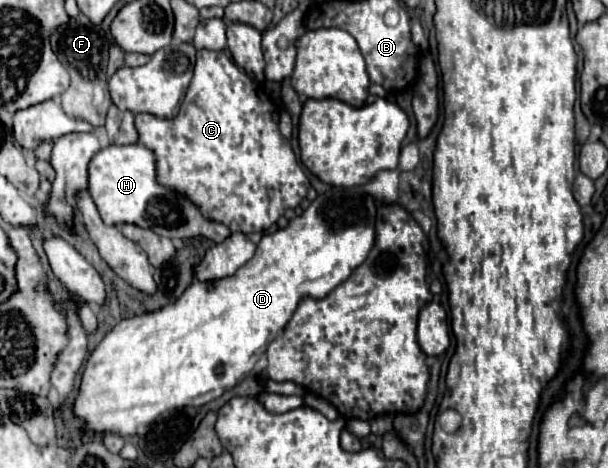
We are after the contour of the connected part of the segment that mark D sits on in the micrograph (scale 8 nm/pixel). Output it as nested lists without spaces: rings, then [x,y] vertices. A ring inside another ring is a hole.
[[[338,190],[334,192],[332,196],[326,196],[326,194],[320,194],[316,196],[316,200],[300,214],[296,216],[294,220],[288,222],[286,228],[282,230],[276,230],[274,234],[266,234],[262,236],[262,240],[258,242],[256,246],[256,252],[254,256],[236,270],[236,274],[228,276],[228,278],[222,278],[218,282],[214,282],[212,286],[206,286],[198,280],[194,280],[192,286],[188,286],[184,290],[184,294],[180,296],[180,300],[176,300],[174,304],[168,304],[166,308],[158,310],[158,312],[152,312],[152,314],[142,314],[142,316],[134,316],[134,318],[126,318],[122,320],[120,324],[116,324],[104,338],[102,342],[92,350],[88,362],[86,362],[86,368],[82,372],[82,380],[80,380],[80,390],[78,390],[78,396],[72,404],[72,414],[74,418],[82,424],[82,432],[84,434],[106,434],[106,432],[112,432],[112,434],[120,434],[120,436],[134,436],[136,434],[136,428],[138,426],[144,426],[144,424],[150,424],[154,422],[162,412],[166,410],[176,410],[176,408],[184,408],[184,406],[202,406],[202,404],[208,404],[210,400],[222,396],[226,390],[234,388],[242,376],[246,376],[248,372],[254,370],[254,364],[256,362],[250,362],[250,356],[260,356],[266,352],[268,344],[278,336],[278,332],[282,332],[282,328],[288,324],[288,320],[292,318],[298,302],[304,298],[304,296],[316,296],[316,298],[324,298],[328,292],[332,292],[340,282],[344,282],[352,270],[356,266],[360,266],[370,248],[374,246],[374,240],[376,240],[376,200],[366,194],[366,192],[360,192],[360,190]]]

